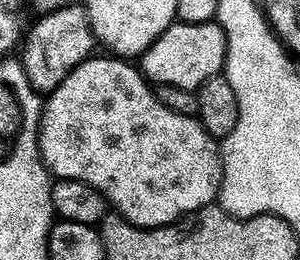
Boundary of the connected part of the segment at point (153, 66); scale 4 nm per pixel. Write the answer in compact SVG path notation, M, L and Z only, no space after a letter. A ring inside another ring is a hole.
M172 22L146 48L141 57L141 71L152 85L181 86L195 92L209 78L220 75L227 57L227 42L221 26L209 23ZM143 63L143 64L142 64Z

